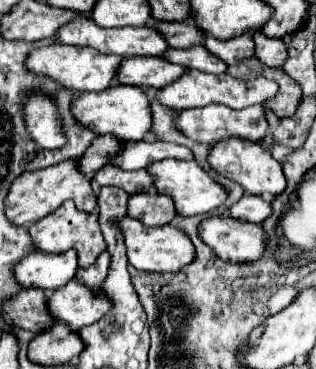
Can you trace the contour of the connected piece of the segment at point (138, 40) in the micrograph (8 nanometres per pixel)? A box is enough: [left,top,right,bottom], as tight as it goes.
[58,16,170,58]

